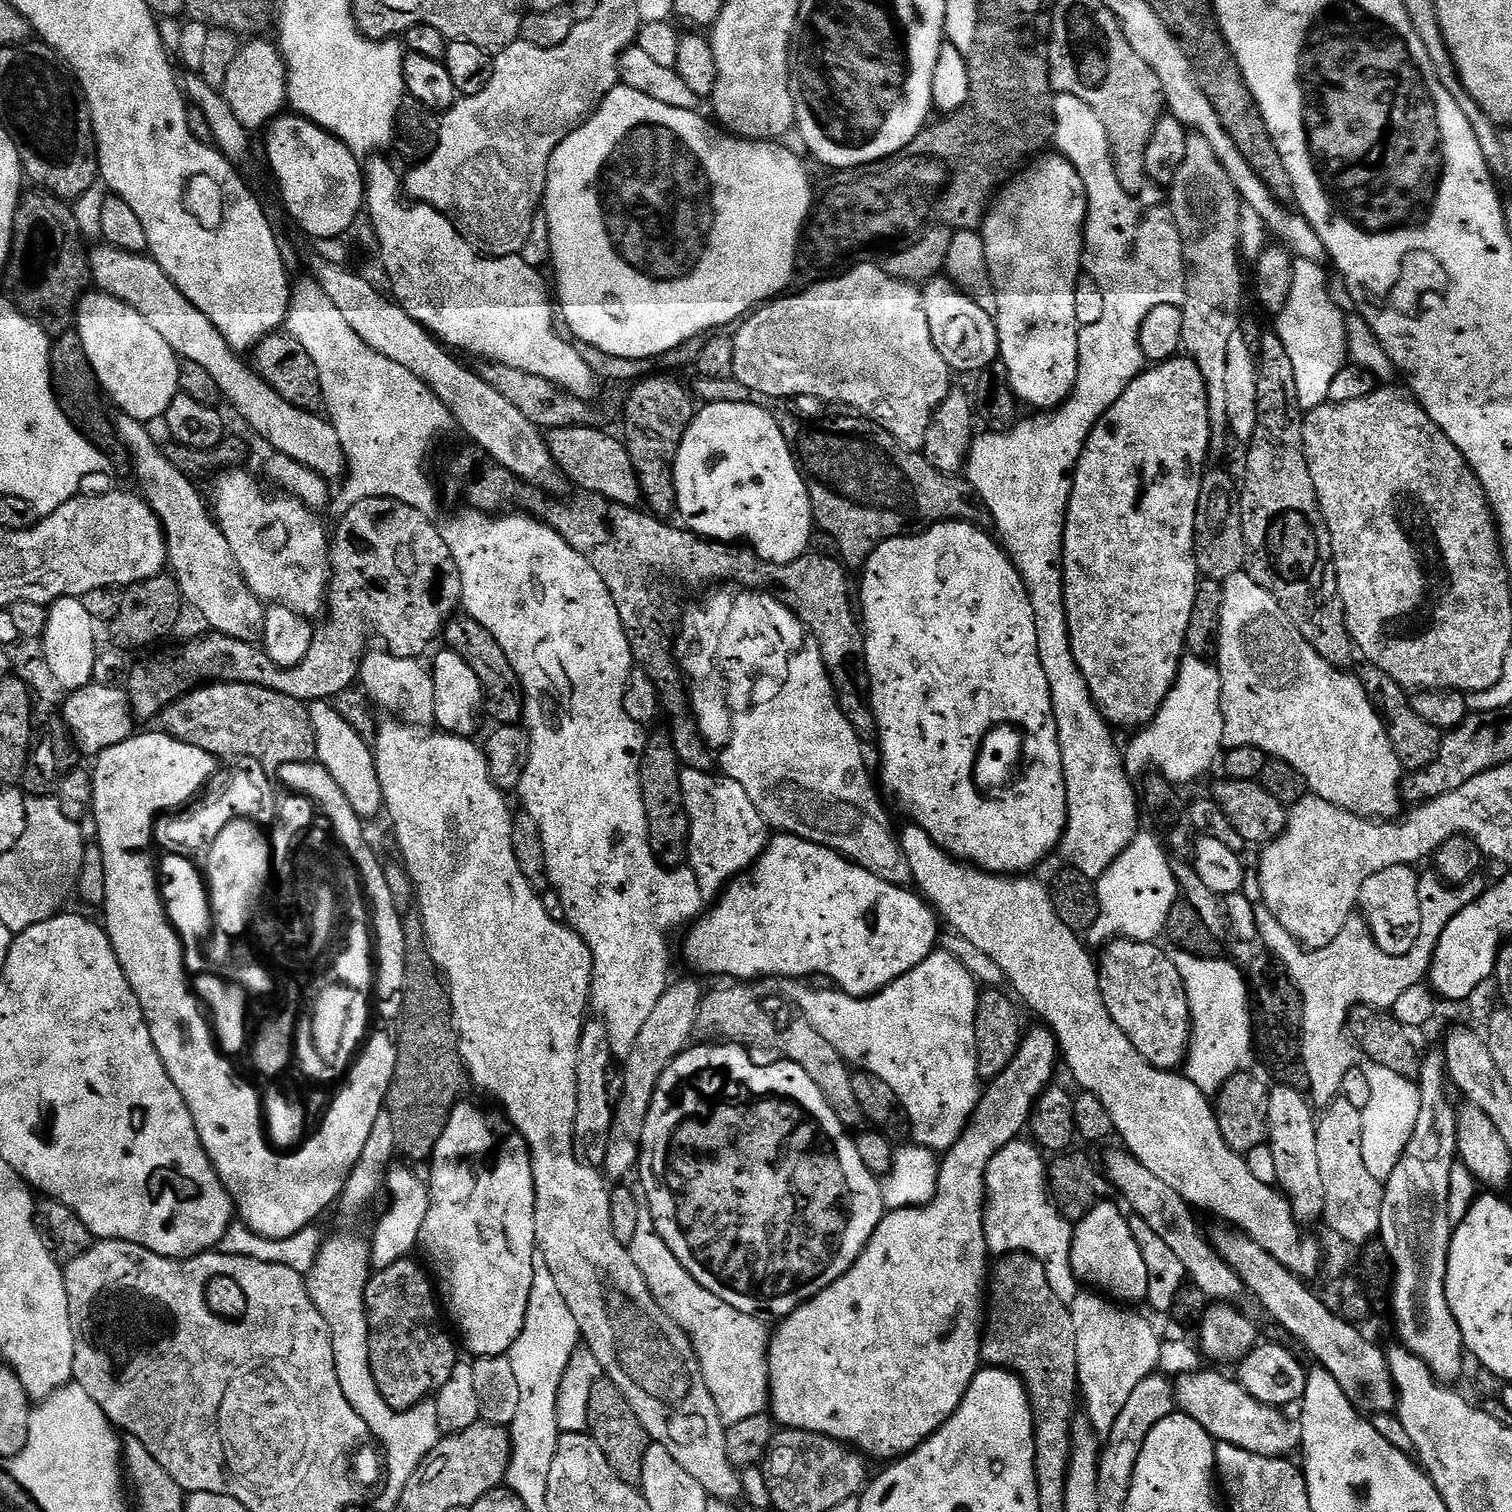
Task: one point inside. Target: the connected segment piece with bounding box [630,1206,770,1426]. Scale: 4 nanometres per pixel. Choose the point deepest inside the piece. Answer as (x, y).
(731, 1346)

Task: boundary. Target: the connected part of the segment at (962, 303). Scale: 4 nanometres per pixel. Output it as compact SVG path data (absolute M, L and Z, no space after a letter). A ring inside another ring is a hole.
M937 278L923 285L922 295L926 306L926 322L930 322L930 334L938 354L953 373L979 374L998 360L1000 339L993 316L986 314L978 303L961 292L948 278Z

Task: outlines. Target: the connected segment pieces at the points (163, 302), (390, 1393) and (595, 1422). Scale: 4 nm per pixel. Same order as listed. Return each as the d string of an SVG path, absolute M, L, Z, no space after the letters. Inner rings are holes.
M96 246L88 252L90 280L99 291L107 296L126 302L166 341L166 346L174 350L181 361L189 360L210 373L210 378L218 382L221 397L231 407L238 410L245 425L255 435L270 442L273 453L290 458L310 470L314 470L329 482L339 481L348 471L348 459L338 442L338 430L331 420L323 415L315 416L315 411L299 408L286 398L282 398L264 381L222 338L222 334L212 325L210 318L202 314L170 282L151 255L139 252L123 252L117 248Z
M412 1258L395 1260L390 1266L373 1271L364 1288L364 1314L368 1319L369 1334L369 1366L373 1380L386 1403L401 1410L412 1409L439 1392L442 1386L446 1386L446 1378L450 1378L458 1363L457 1341L454 1336L452 1341L451 1334L444 1329L446 1320L438 1303L438 1292L434 1287L433 1277L425 1269L424 1273L414 1261Z
M607 1378L591 1381L586 1392L586 1428L594 1442L606 1454L606 1462L628 1484L635 1485L642 1478L642 1462L650 1443L647 1430L638 1422L634 1410L630 1410L630 1402L614 1386L614 1382Z

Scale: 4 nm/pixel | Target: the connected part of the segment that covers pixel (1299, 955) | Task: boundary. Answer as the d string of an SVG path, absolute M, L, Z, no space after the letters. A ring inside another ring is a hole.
M1428 870L1420 876L1418 902L1422 906L1422 926L1418 940L1406 953L1396 956L1386 954L1373 940L1372 932L1363 915L1348 916L1341 933L1329 946L1306 949L1290 933L1283 931L1270 910L1260 906L1255 909L1256 929L1259 939L1270 949L1269 953L1290 968L1295 981L1306 996L1306 1064L1314 1082L1309 1097L1318 1108L1328 1107L1343 1091L1346 1074L1356 1068L1362 1053L1355 1037L1347 1031L1351 1013L1355 1007L1373 1007L1377 1011L1390 1010L1405 990L1421 983L1432 965L1434 950L1442 930L1466 906L1470 906L1486 889L1480 878L1467 880L1464 884L1449 886Z

